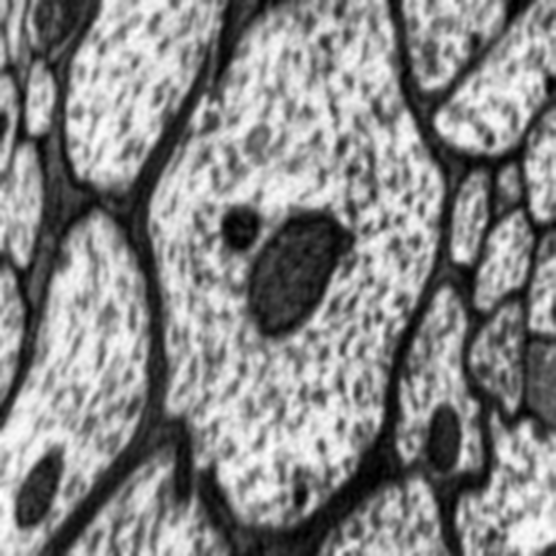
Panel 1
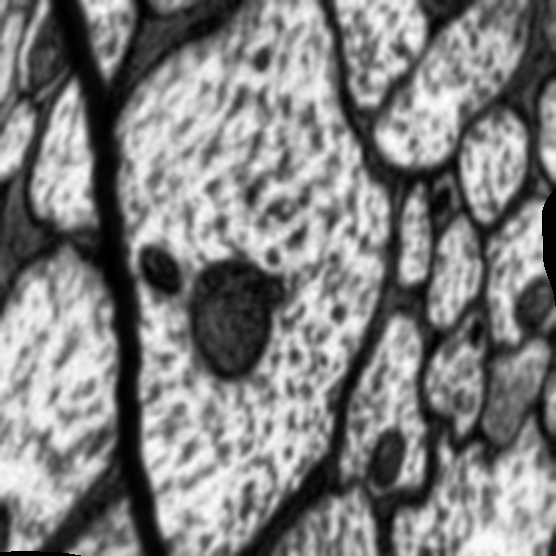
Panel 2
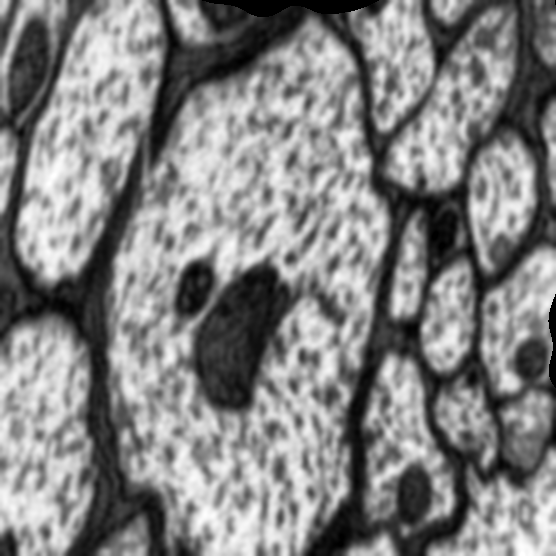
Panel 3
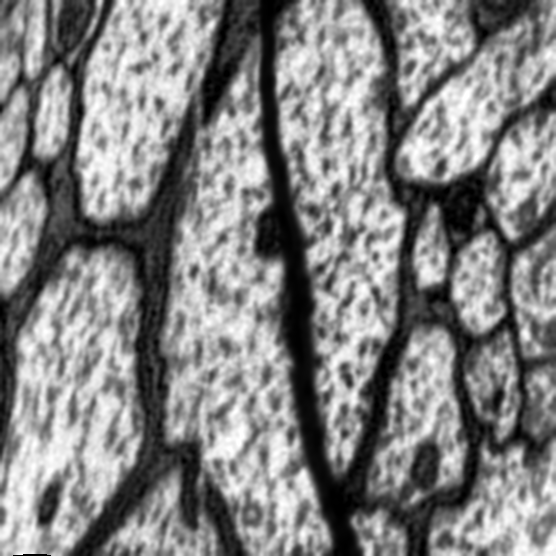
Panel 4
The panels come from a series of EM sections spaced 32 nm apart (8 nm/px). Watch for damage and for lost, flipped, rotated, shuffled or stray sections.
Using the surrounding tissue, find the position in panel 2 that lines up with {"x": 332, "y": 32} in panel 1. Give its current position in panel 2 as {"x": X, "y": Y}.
{"x": 267, "y": 48}

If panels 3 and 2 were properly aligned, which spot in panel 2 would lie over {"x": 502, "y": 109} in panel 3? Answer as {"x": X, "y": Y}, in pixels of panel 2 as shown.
{"x": 502, "y": 90}

